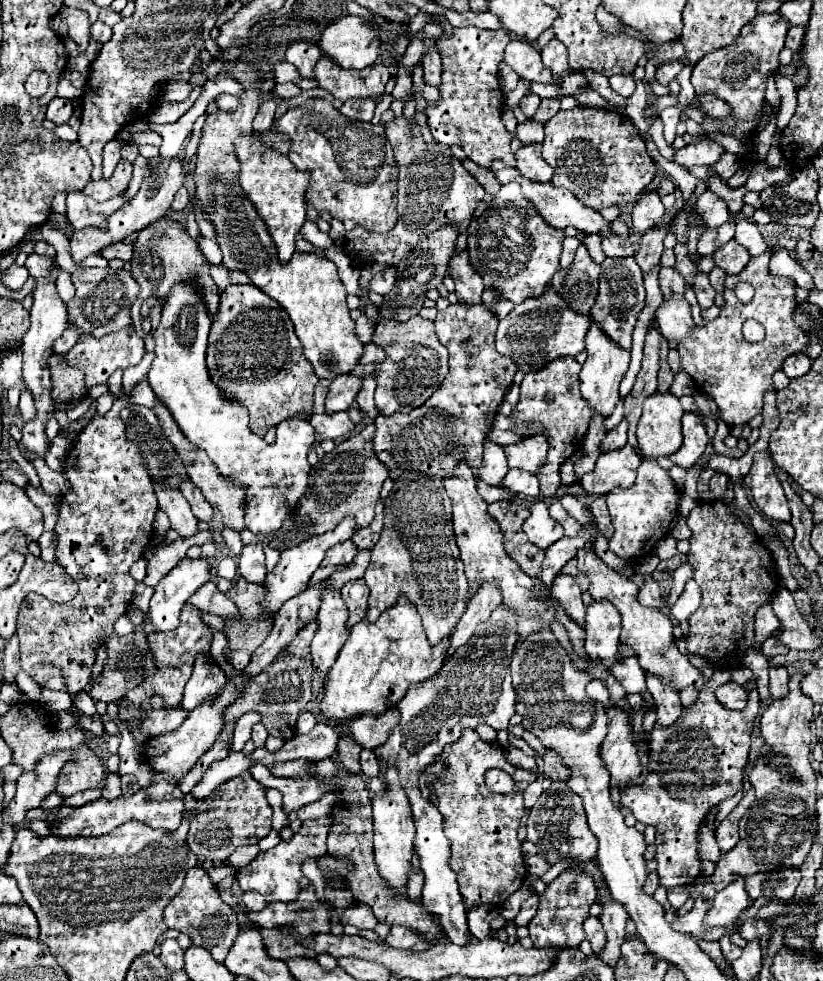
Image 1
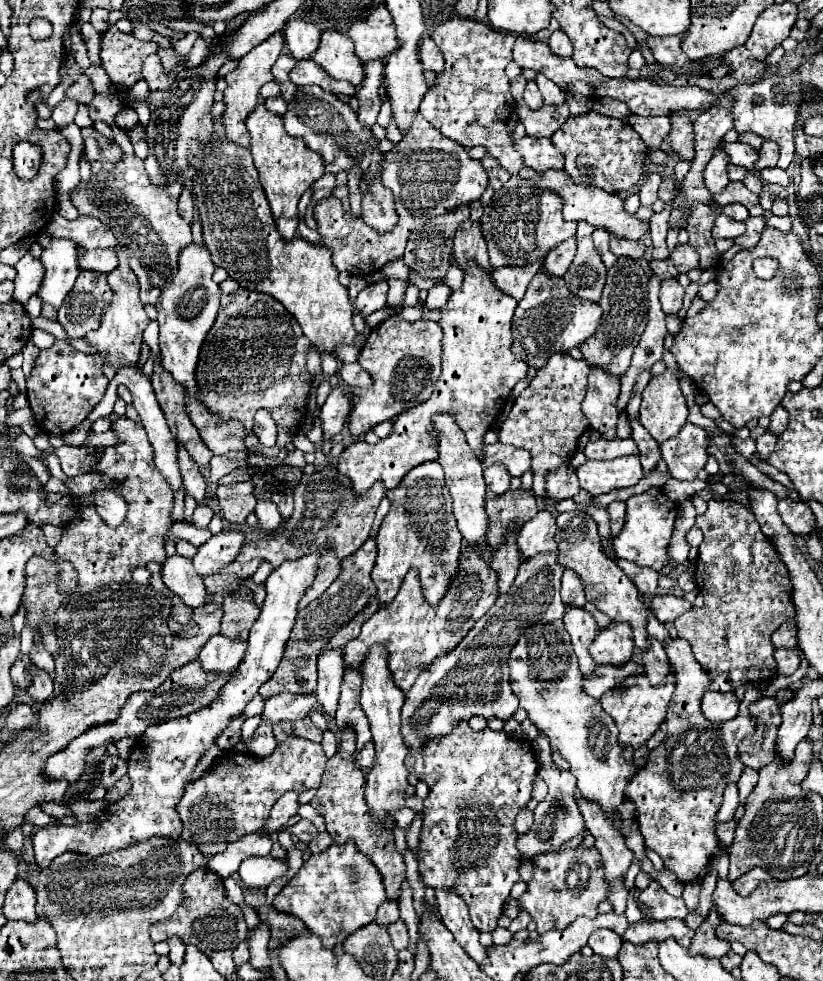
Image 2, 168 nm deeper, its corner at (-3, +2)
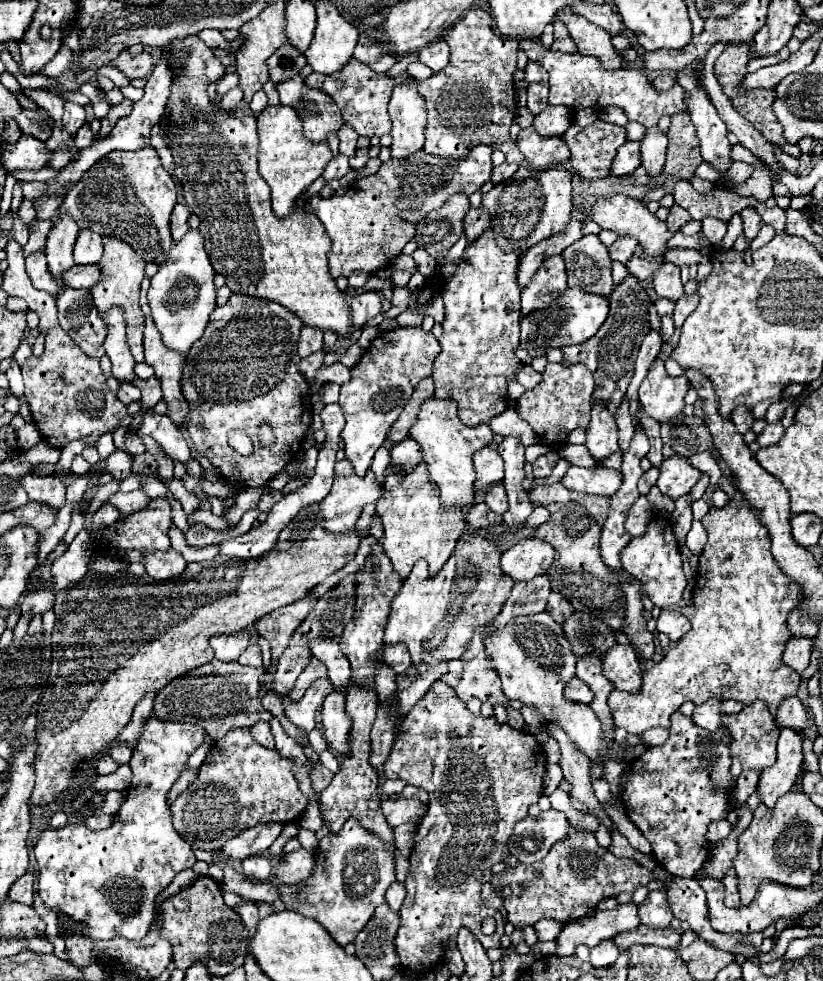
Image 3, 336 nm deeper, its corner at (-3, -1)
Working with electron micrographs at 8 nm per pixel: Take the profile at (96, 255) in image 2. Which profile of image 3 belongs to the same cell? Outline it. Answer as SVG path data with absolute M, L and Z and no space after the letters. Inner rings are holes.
M74 265L64 273L66 287L90 289L100 279L100 265Z

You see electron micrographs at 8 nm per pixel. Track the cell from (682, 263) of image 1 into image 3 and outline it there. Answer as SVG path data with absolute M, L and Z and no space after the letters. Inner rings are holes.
M668 249L664 253L664 261L672 261L676 267L688 267L688 265L694 265L694 263L700 263L702 259L702 253L696 251L696 249Z

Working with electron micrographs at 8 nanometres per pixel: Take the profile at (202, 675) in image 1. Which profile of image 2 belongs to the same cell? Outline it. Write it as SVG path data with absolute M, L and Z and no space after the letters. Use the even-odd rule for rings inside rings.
M222 634L212 636L200 652L202 668L206 672L230 674L240 664L240 658L244 658L244 650L246 642L240 642L236 638L224 638Z

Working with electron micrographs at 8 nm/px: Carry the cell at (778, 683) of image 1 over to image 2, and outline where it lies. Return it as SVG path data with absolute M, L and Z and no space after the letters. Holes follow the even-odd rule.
M776 648L774 658L778 662L780 674L792 674L800 664L800 650L798 648Z

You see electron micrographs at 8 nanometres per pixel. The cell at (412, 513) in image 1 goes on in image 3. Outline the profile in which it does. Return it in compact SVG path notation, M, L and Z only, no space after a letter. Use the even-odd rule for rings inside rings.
M424 461L418 463L410 475L402 475L400 467L390 463L384 478L384 489L386 493L378 499L376 513L380 515L384 525L382 547L392 561L394 573L406 579L418 559L428 561L428 569L432 575L438 573L466 529L462 511L446 511L442 507L440 491L436 483L430 481L430 473Z

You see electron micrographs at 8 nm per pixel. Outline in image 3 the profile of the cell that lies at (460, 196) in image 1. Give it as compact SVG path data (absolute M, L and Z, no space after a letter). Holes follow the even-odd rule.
M478 145L466 159L446 159L428 155L420 149L412 157L382 163L378 173L350 185L344 195L332 195L328 199L320 195L310 197L310 207L326 227L332 241L332 249L328 253L332 277L350 277L352 273L374 275L380 269L386 269L414 237L416 225L404 221L402 211L414 207L414 211L426 215L428 211L440 209L452 195L460 193L470 197L490 181L490 153L492 149L488 145Z

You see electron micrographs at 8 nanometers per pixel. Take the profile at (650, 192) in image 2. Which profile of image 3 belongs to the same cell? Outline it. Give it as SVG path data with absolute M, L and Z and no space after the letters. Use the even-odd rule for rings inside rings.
M652 127L648 129L640 145L642 145L640 147L642 167L646 169L646 175L650 179L658 179L662 175L662 167L666 161L666 145L668 145L666 135L658 127Z

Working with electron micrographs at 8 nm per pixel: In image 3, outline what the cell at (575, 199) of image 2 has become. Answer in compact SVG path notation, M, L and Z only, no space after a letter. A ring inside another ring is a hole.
M612 195L608 199L596 199L594 205L590 207L590 219L596 221L602 229L614 231L618 237L634 237L636 241L640 241L640 247L644 249L644 253L648 253L652 257L664 255L666 241L672 237L672 233L668 231L664 221L660 221L656 215L652 215L646 209L646 205L642 205L642 201L636 201L626 195Z

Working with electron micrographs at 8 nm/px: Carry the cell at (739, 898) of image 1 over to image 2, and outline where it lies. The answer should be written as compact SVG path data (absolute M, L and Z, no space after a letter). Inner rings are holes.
M712 910L710 916L700 924L700 928L696 930L692 944L690 944L690 954L692 956L704 956L704 958L722 958L724 954L730 952L730 944L726 940L716 938L714 930L716 926L722 924L720 916Z

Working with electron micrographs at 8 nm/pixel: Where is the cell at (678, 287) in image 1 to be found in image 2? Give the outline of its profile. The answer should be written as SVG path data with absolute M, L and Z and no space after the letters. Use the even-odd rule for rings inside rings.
M650 260L650 270L660 278L674 278L678 276L678 270L672 266L670 260Z

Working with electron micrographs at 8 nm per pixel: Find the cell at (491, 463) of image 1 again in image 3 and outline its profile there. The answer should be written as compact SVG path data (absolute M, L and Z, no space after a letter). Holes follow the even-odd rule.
M496 483L486 491L486 505L496 513L504 513L504 509L508 509L508 499L502 483Z

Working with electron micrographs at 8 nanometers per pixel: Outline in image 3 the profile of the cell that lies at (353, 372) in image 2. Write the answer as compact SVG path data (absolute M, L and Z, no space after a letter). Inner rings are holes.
M334 363L334 365L322 365L320 371L316 373L316 381L312 383L312 393L318 393L320 387L324 383L338 383L338 385L344 385L352 379L350 375L350 369L342 363Z

